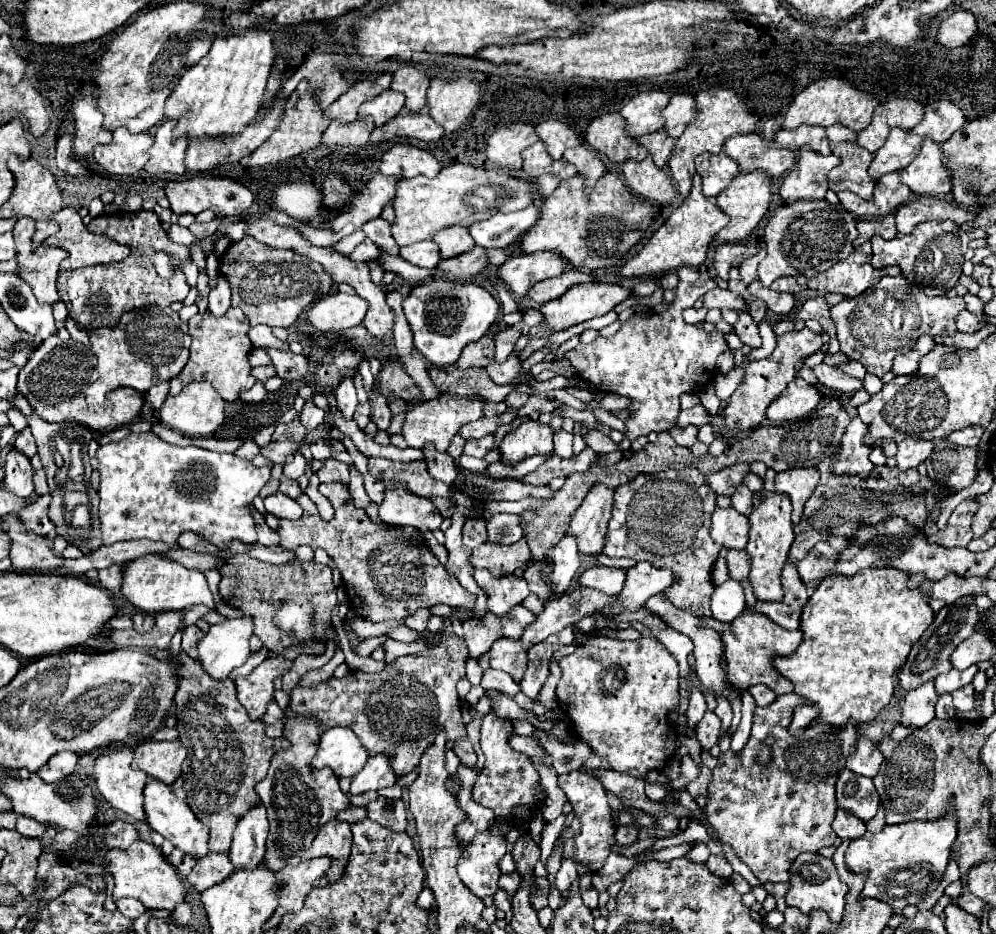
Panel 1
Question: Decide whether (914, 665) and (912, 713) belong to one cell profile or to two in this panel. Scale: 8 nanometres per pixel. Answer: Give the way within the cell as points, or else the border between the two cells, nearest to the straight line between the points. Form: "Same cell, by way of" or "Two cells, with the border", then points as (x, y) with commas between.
Two cells, with the border (903, 692), (914, 690), (916, 687), (922, 686), (924, 683), (934, 681)

